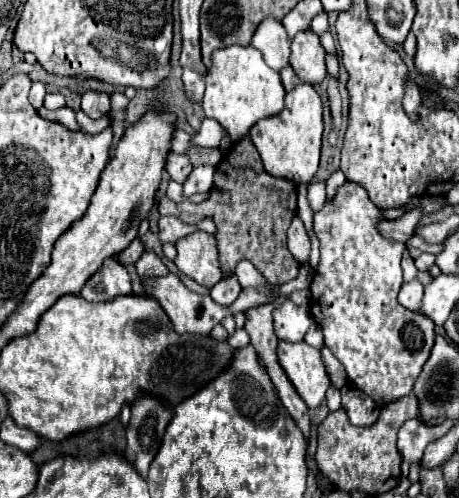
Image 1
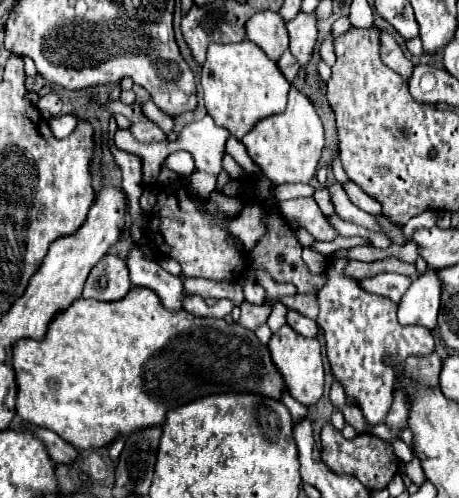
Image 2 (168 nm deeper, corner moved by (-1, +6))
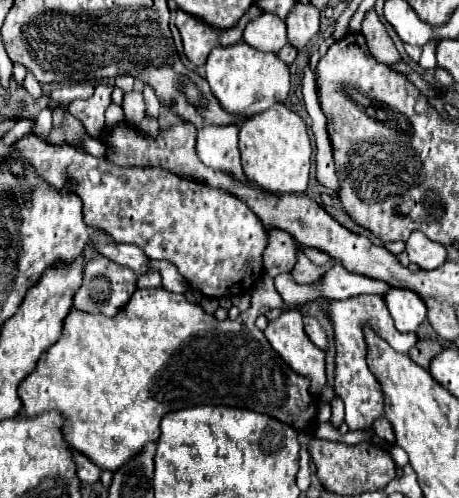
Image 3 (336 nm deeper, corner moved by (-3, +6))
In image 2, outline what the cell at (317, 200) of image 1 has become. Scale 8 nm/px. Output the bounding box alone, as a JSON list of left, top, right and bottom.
[274,184,315,201]

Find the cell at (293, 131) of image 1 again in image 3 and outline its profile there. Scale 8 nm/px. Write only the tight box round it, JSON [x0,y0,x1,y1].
[239,104,313,194]

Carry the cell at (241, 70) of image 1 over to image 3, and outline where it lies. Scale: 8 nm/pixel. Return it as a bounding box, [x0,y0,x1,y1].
[207,42,289,114]

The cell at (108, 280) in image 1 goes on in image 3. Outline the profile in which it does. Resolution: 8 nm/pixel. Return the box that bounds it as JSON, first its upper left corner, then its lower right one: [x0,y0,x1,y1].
[73,256,137,316]

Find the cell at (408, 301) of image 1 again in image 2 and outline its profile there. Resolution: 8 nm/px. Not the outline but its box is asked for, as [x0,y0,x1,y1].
[361,274,411,302]

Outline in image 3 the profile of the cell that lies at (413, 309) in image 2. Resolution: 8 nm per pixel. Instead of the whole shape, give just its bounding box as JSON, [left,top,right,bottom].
[383,288,427,332]

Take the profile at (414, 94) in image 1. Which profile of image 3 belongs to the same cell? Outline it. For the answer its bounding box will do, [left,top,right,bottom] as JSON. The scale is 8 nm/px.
[361,8,401,66]

